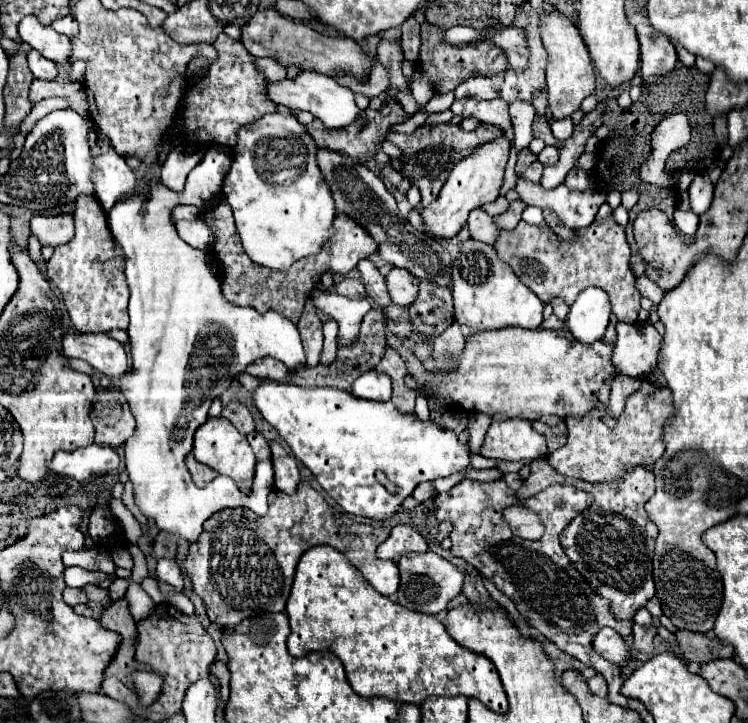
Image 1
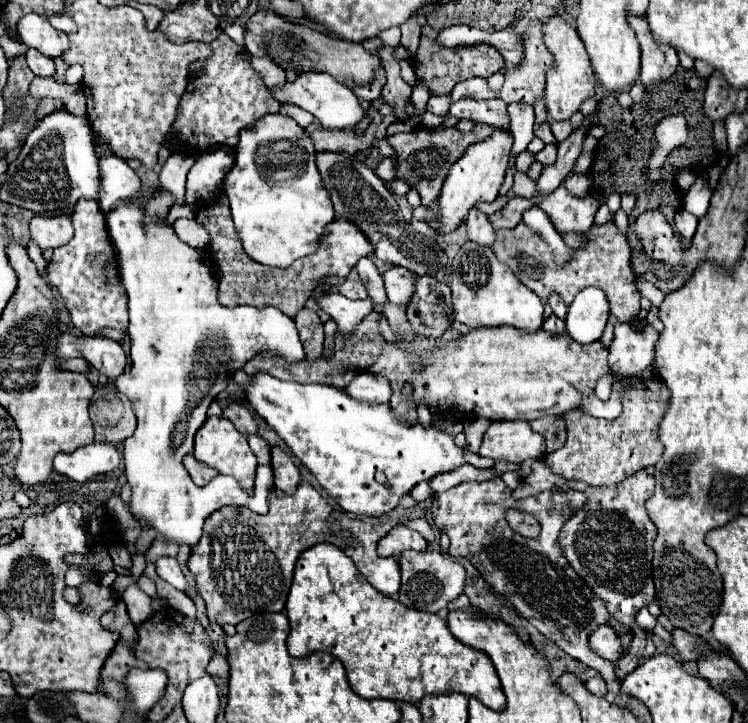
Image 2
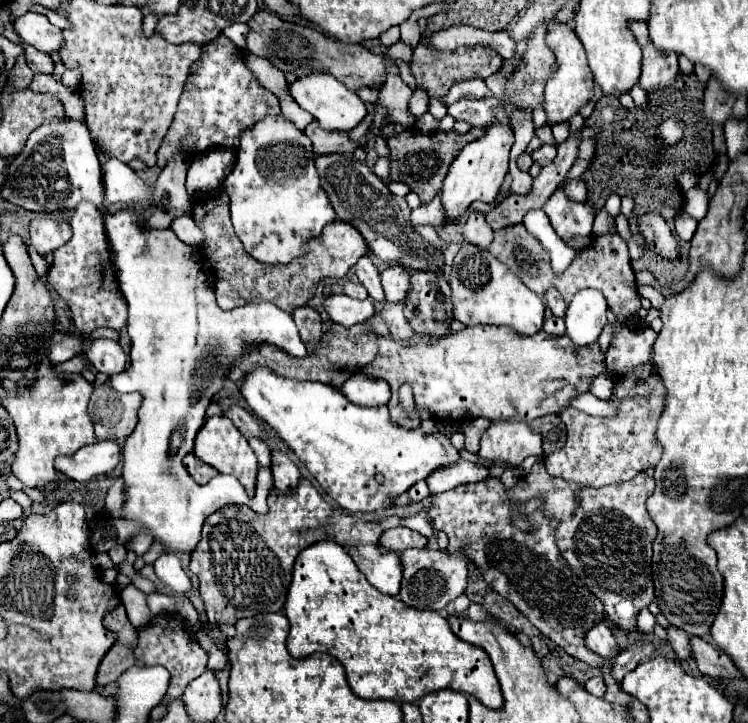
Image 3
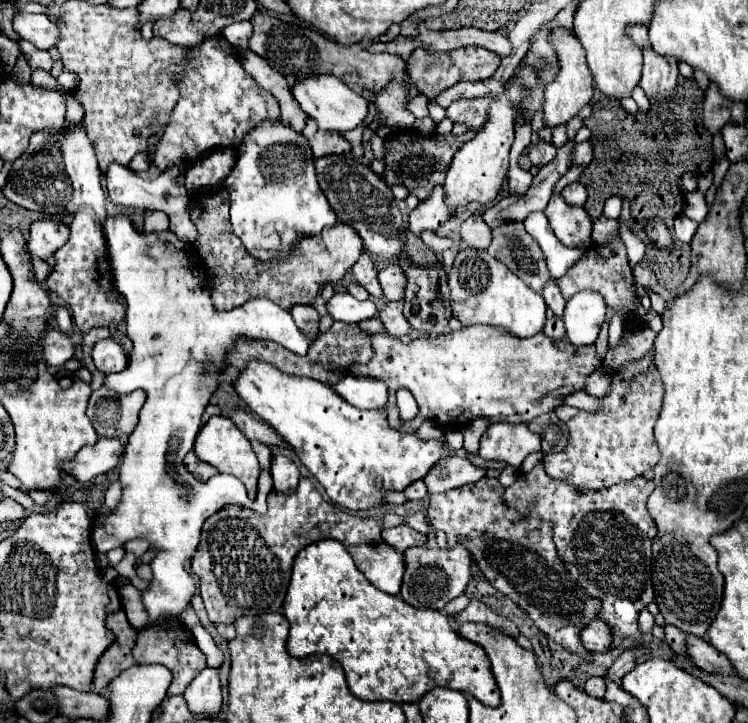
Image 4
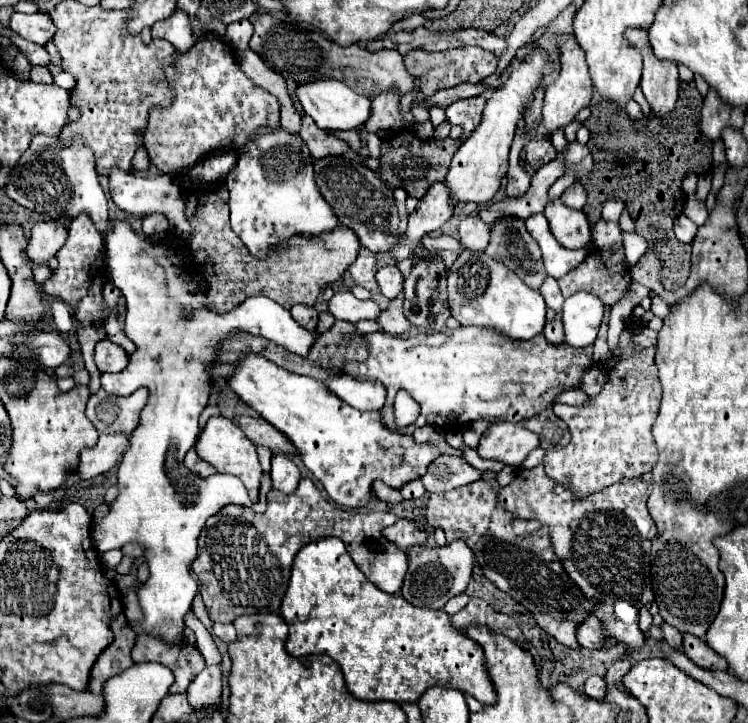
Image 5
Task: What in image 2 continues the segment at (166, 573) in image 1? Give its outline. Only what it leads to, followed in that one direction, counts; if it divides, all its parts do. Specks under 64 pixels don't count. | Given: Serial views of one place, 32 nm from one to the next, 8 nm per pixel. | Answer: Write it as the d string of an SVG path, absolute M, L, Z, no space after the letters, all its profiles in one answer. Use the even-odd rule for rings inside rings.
M160 558L156 560L156 572L162 580L166 580L168 584L176 586L176 590L186 590L188 588L188 582L186 582L186 576L178 564L178 558Z

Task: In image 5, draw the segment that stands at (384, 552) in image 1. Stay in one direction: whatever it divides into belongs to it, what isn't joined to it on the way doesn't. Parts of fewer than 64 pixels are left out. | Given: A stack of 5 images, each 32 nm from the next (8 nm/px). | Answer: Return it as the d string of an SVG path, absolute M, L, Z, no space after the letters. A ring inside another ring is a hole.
M400 518L396 524L384 528L382 534L390 542L394 542L398 548L404 548L404 550L408 550L410 546L426 544L426 532L416 528L416 524L412 520L408 520L408 518Z

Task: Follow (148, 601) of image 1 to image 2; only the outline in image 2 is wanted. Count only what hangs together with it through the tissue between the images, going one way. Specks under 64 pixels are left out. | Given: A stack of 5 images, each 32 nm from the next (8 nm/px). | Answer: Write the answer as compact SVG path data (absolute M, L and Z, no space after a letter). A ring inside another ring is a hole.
M130 584L122 596L120 596L128 608L128 616L132 618L132 622L136 626L140 626L142 622L146 622L152 616L152 608L150 608L150 596L144 594L136 584Z

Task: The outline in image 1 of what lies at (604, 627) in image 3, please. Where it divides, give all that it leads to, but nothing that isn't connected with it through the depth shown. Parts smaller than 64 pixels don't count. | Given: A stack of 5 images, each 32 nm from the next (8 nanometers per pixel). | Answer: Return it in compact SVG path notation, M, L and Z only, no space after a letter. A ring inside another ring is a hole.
M602 628L594 638L592 638L592 648L612 664L620 664L620 660L628 660L628 648L622 640L622 636L612 630L612 628Z

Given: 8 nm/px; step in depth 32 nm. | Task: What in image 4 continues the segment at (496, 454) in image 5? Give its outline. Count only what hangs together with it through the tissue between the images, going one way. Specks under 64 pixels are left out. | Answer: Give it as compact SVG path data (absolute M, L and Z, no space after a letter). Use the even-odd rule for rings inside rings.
M494 422L482 434L478 454L486 460L500 460L518 468L536 450L540 450L540 436L530 432L526 424Z

